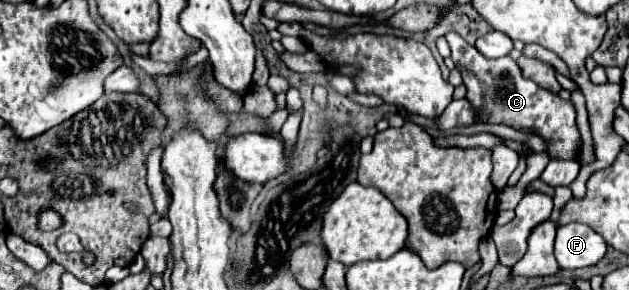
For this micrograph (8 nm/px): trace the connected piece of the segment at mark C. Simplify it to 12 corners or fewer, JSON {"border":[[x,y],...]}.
{"border":[[454,31],[452,61],[476,123],[530,131],[576,159],[576,109]]}

